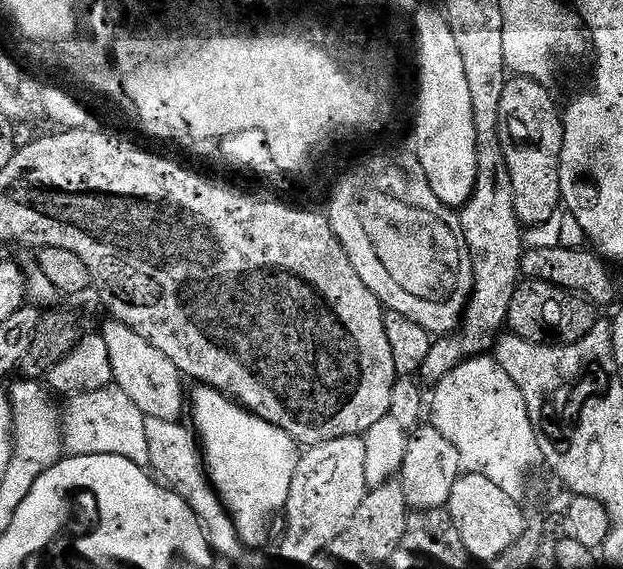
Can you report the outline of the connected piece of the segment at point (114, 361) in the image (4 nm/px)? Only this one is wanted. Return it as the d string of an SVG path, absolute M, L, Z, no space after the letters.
M109 318L109 321L99 328L99 335L103 338L103 342L107 342L107 355L111 358L113 384L121 388L123 394L127 394L127 398L131 398L131 402L135 402L135 406L139 406L143 415L164 420L181 420L183 416L181 411L184 408L186 411L187 408L187 388L185 392L186 381L183 379L181 371L175 366L175 362L171 362L171 358L167 358L167 354L163 354L163 350L155 350L155 346L151 346L151 342L147 342L147 338L139 338L139 334L135 334L135 330L131 330L119 319Z

